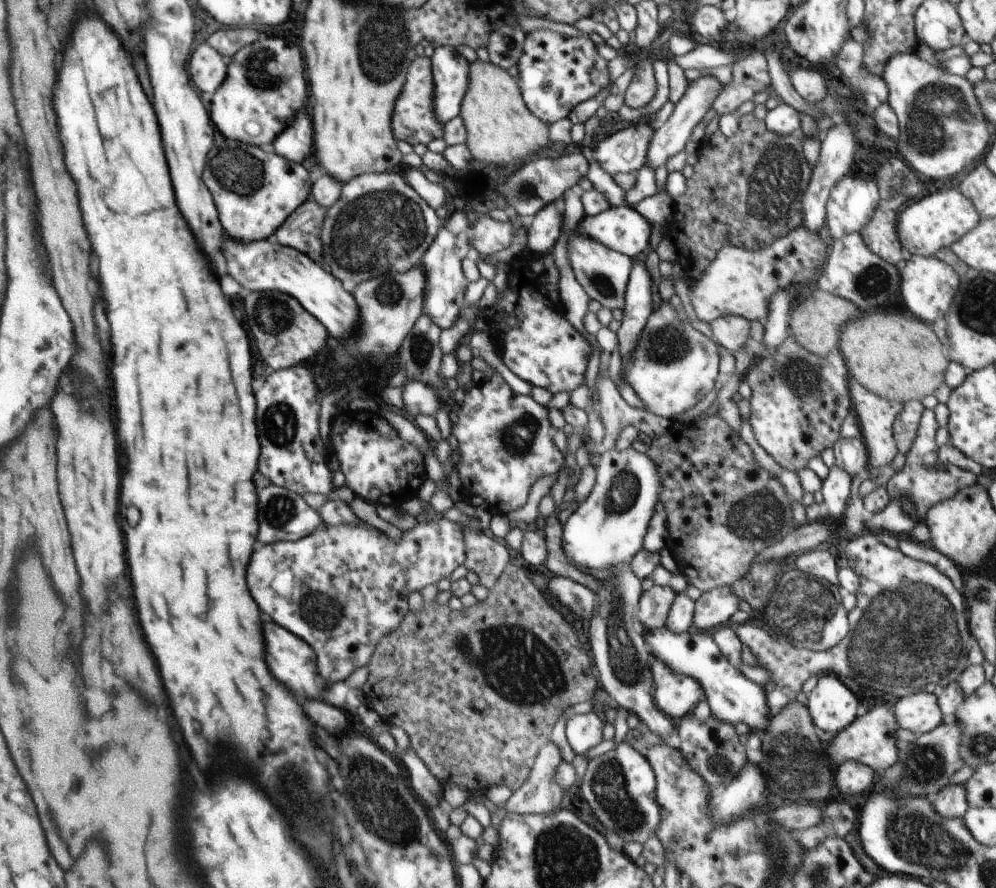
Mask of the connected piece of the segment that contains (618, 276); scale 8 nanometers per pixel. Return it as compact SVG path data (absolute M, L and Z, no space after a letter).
M575 229L569 237L570 262L578 284L591 300L598 300L602 307L620 310L625 305L627 282L633 266L633 260L626 255L610 250L607 246L592 240Z

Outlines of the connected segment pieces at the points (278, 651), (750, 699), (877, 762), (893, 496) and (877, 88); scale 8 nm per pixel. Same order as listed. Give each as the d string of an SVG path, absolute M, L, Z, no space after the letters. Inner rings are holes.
M274 622L264 624L264 640L266 640L266 662L272 670L272 674L282 684L286 684L288 688L292 686L292 690L300 698L310 698L310 700L322 698L322 692L327 689L327 685L324 681L321 681L317 671L314 649L298 636L292 636L288 630L276 626Z
M668 629L655 631L640 630L648 649L656 658L663 660L674 672L694 677L703 686L707 694L708 706L713 716L722 722L736 726L744 723L751 729L768 730L771 723L771 712L764 688L750 681L737 668L734 668L720 652L709 632L673 633Z
M876 705L864 716L857 717L852 724L841 730L835 739L825 745L825 751L835 767L846 761L858 761L873 768L881 777L886 769L890 768L898 760L899 749L896 747L896 730L899 728L893 709L888 705Z
M925 408L920 419L916 438L910 450L905 454L905 465L902 467L902 470L894 472L885 484L890 501L905 498L913 504L917 521L906 537L920 544L928 542L931 537L929 526L925 521L928 510L939 502L954 498L960 489L971 487L977 483L977 476L970 471L966 471L952 463L942 463L939 465L939 447L934 440L938 428L939 424L937 423L934 411Z
M850 38L835 57L834 64L842 72L843 80L849 85L855 86L860 95L873 92L881 103L886 103L889 97L886 82L881 75L870 72L863 58L863 44Z

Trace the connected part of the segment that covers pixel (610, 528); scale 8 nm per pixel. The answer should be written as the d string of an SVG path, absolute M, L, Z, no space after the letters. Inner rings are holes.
M632 447L623 451L604 451L599 458L596 472L595 487L563 526L563 551L572 562L581 564L588 570L610 568L618 563L629 563L634 558L642 549L648 522L654 514L662 488L662 479L656 463L647 454L640 453Z

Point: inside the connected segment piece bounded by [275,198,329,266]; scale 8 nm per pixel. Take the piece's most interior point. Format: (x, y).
(301, 230)

